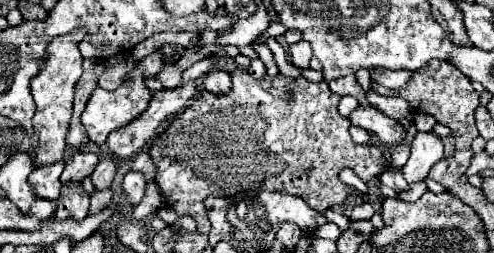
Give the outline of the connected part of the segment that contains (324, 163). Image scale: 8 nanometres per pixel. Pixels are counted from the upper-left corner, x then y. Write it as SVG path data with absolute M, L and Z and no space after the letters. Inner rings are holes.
M245 68L231 72L233 88L229 94L215 96L203 90L189 106L171 122L171 126L153 142L149 154L157 166L155 182L161 188L165 206L173 208L179 216L189 214L197 220L199 232L209 234L209 218L203 200L207 196L233 196L245 190L275 190L291 196L303 198L313 210L325 212L335 204L345 204L345 198L353 192L351 186L345 186L339 180L343 168L353 168L363 182L371 182L379 174L393 168L383 152L373 144L355 144L351 140L349 118L343 118L337 110L341 100L339 94L331 92L327 82L309 82L303 76L287 78L283 74L265 76L261 80L253 78ZM291 90L293 98L285 98L285 92ZM313 168L311 174L305 174Z

